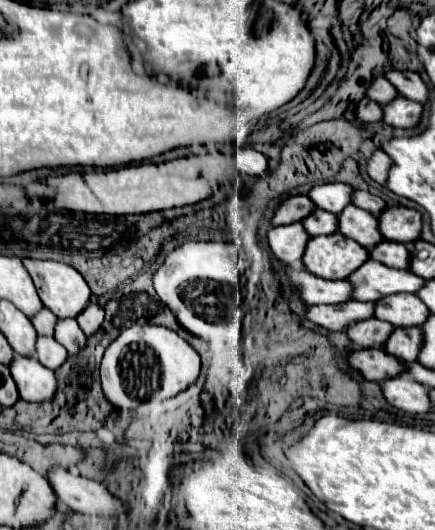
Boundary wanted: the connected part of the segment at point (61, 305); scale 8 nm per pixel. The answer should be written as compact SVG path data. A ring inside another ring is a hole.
M21 259L27 273L31 275L37 293L47 309L57 317L77 317L89 303L91 291L71 265L61 261L39 261L39 259Z

